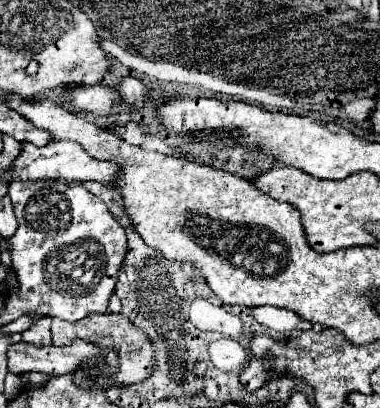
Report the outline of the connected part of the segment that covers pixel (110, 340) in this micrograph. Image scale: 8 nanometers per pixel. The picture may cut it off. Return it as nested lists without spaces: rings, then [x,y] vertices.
[[[96,313],[96,315],[88,315],[76,323],[68,323],[64,319],[52,319],[52,339],[54,345],[68,345],[74,339],[86,339],[92,343],[100,343],[100,347],[114,347],[120,353],[120,369],[114,375],[114,383],[116,385],[132,385],[132,383],[140,383],[142,379],[146,379],[152,369],[154,369],[154,343],[152,339],[136,325],[132,325],[128,321],[128,317],[124,317],[122,313]]]

